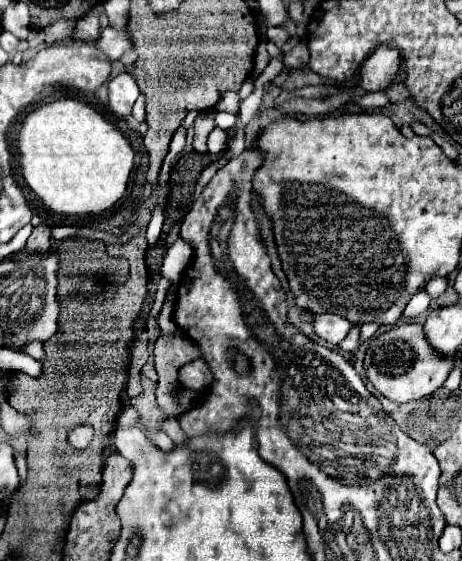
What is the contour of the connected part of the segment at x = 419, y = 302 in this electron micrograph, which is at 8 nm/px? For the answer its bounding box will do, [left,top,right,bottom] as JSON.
[403,290,431,318]

